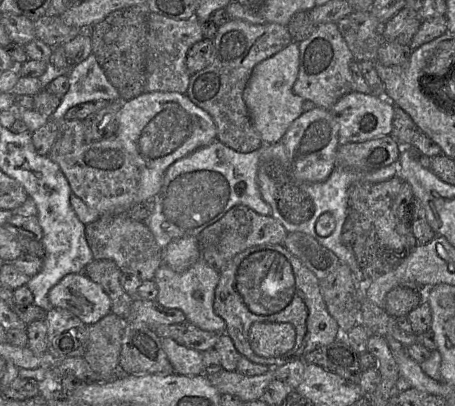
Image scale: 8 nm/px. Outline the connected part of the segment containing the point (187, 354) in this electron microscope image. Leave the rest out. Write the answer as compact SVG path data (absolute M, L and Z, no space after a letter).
M161 338L161 343L174 373L186 376L202 374L202 352L180 345L171 338Z

